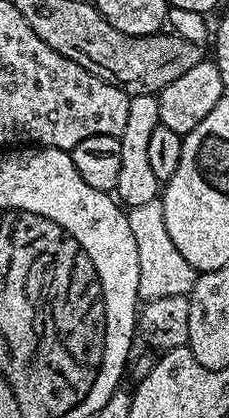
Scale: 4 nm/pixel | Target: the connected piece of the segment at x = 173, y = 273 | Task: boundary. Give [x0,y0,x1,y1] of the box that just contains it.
[127,199,198,301]

